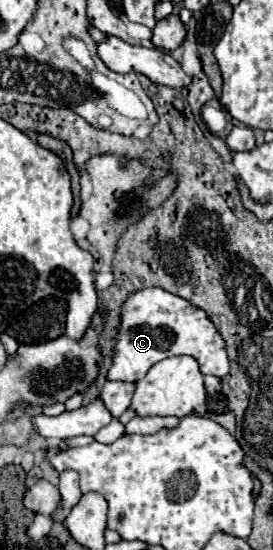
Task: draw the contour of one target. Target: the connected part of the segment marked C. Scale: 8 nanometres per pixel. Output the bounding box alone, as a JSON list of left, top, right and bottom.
[106,287,228,383]

